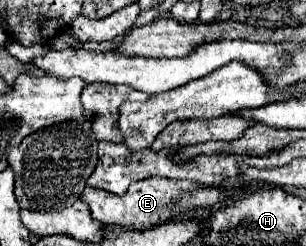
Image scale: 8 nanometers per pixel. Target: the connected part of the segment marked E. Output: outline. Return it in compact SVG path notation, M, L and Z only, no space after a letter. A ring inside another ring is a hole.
M147 178L141 182L135 182L129 186L129 190L127 190L127 194L123 194L123 198L109 194L107 190L91 188L91 186L87 186L81 194L81 200L89 206L93 220L101 222L103 226L123 226L129 230L149 228L153 224L159 224L159 222L165 222L171 218L179 218L181 212L187 212L191 208L213 206L213 204L221 202L223 198L225 198L225 194L217 188L205 188L191 180L169 180L169 178Z

